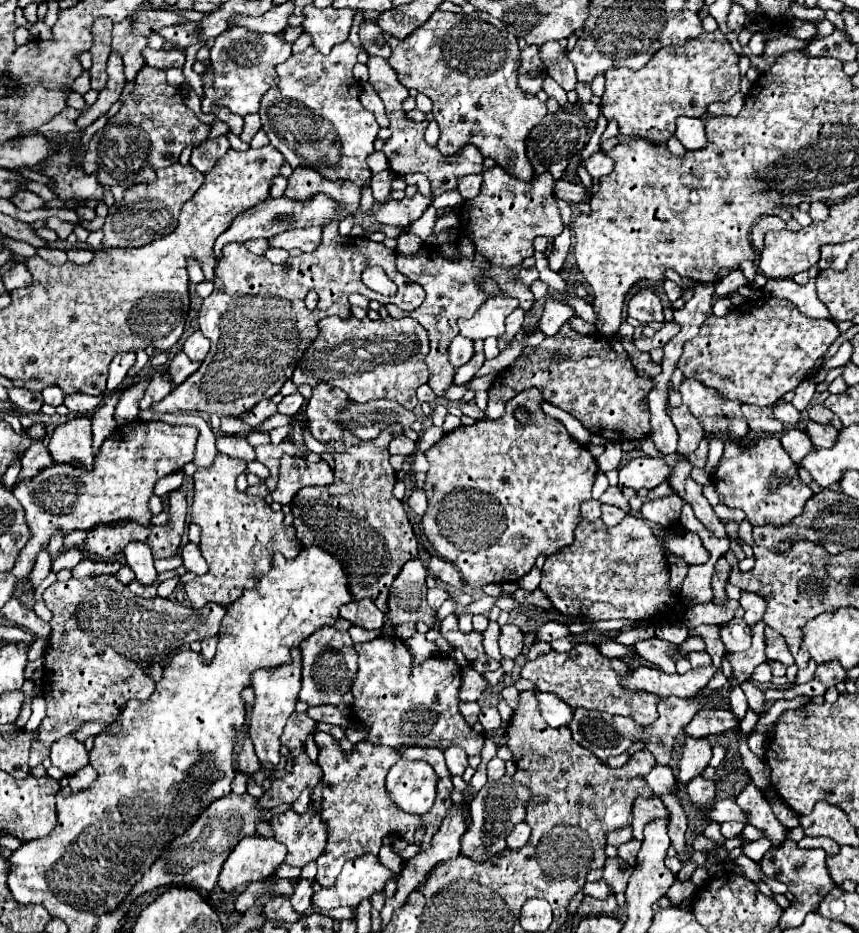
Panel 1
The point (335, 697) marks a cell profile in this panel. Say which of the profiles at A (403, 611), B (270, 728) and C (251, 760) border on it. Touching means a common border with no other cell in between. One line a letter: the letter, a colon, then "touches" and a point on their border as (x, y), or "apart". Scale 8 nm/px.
A: apart
B: touches (301, 672)
C: apart

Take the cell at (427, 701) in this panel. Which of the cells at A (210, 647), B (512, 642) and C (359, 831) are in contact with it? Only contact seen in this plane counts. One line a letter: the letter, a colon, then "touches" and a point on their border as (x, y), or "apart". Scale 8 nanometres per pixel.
A: apart
B: apart
C: touches (425, 746)

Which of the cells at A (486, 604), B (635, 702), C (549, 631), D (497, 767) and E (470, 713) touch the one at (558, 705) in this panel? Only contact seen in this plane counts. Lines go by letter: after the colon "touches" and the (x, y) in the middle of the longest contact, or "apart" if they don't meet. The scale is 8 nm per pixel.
A: apart
B: touches (555, 695)
C: apart
D: apart
E: apart

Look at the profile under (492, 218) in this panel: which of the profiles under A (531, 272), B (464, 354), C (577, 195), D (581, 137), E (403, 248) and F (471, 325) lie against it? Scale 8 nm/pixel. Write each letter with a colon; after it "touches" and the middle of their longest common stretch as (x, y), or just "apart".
A: touches (519, 271)
B: touches (447, 351)
C: touches (553, 190)
D: touches (548, 173)
E: touches (412, 254)
F: touches (470, 317)

